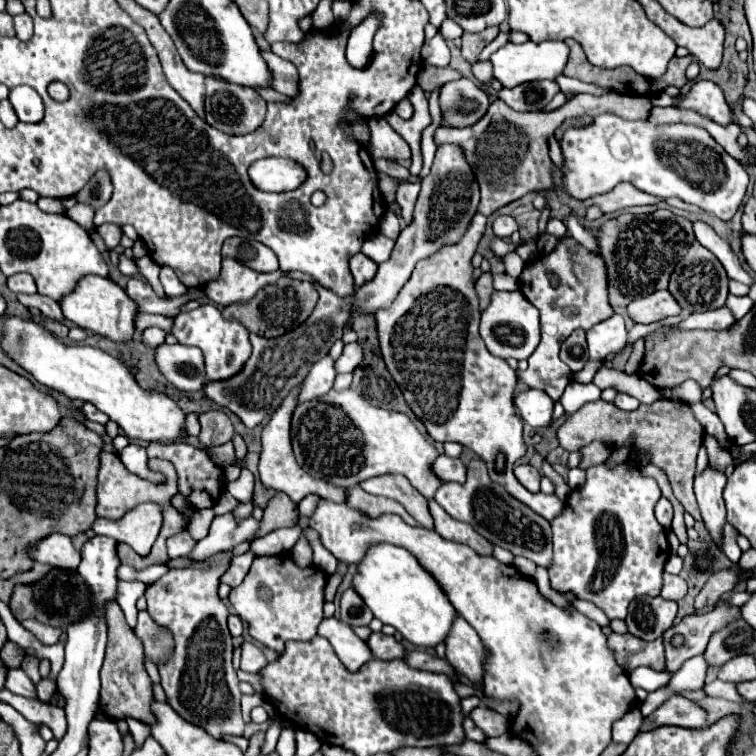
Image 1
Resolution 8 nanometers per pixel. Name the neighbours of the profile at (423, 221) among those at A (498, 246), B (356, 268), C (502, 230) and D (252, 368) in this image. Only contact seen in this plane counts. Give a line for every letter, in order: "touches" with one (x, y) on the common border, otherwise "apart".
A: apart
B: touches (370, 279)
C: apart
D: touches (348, 311)

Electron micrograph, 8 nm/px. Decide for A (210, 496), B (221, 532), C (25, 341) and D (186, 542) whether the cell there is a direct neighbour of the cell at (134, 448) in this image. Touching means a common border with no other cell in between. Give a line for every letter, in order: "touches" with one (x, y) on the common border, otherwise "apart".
A: touches (146, 451)
B: apart
C: touches (139, 441)
D: apart

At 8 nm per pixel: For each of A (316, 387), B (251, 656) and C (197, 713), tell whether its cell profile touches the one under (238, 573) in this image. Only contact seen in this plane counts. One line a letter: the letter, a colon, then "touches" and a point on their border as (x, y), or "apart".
A: apart
B: apart
C: touches (224, 571)

